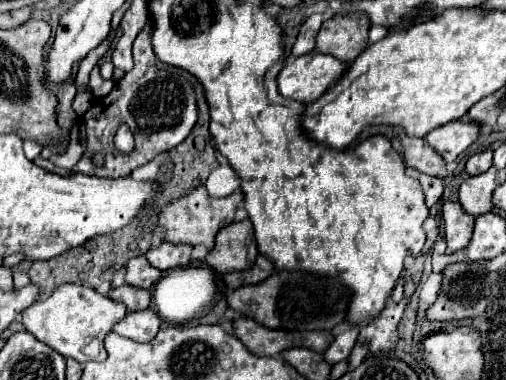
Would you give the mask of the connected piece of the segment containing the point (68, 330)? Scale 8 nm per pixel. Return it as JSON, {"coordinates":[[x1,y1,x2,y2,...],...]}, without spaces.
{"coordinates":[[66,283,60,285,48,299,44,301,36,301,34,305,30,305,28,309,24,309,22,313,22,325,26,327,26,331,30,331,36,339,40,339,42,343,46,343,48,347,52,347,54,351,58,351,64,357,72,357,78,363,85,364,88,361,98,358,91,358,86,354,86,346,94,337,100,339,102,347,106,333,126,315,126,307,124,303,112,301,110,297,100,295,96,289,92,287,84,287,84,285,74,285,74,283]]}

